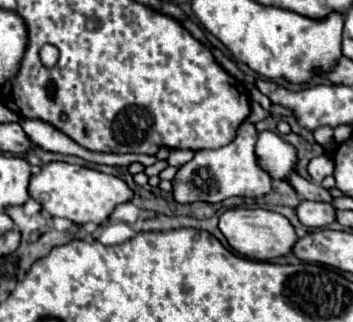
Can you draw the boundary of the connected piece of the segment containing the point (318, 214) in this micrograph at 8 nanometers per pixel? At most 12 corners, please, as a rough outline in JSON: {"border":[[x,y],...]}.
{"border":[[302,201],[296,207],[306,227],[326,227],[336,221],[330,203]]}

